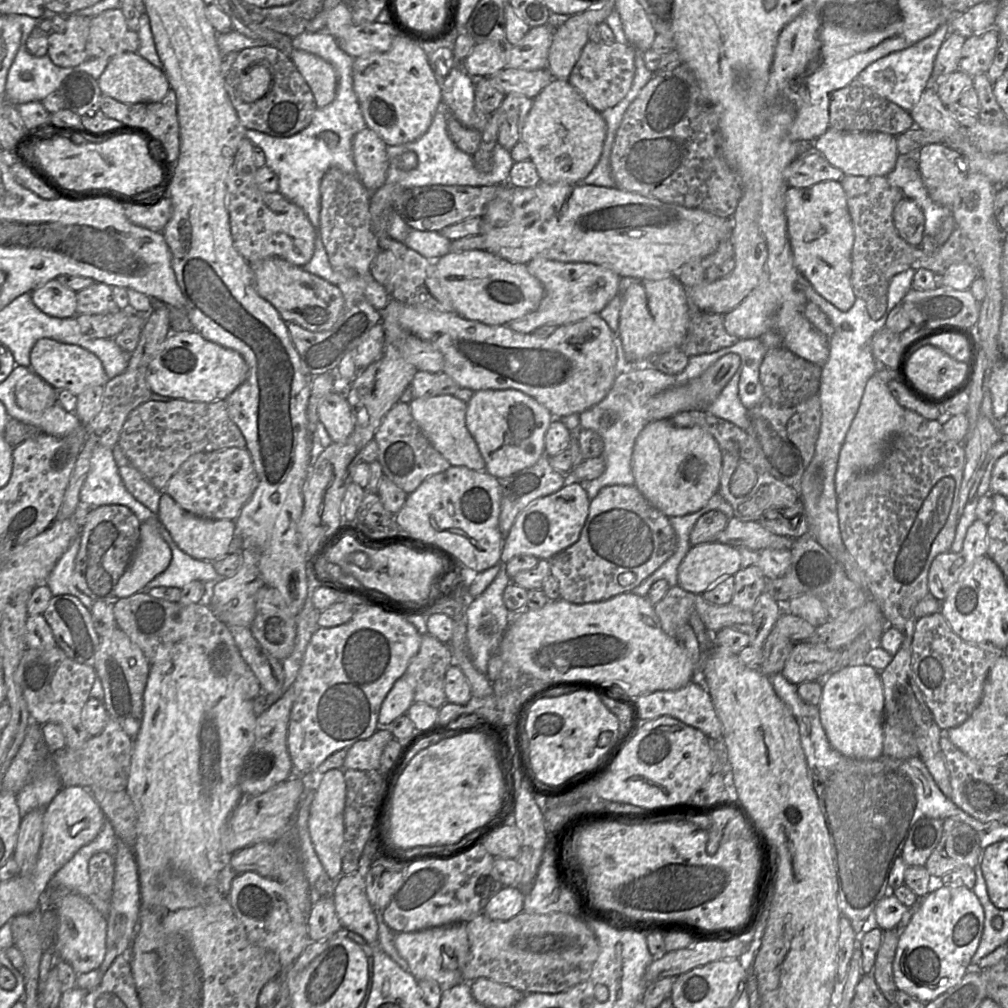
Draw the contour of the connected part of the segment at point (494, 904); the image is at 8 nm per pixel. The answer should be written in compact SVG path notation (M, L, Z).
M503 887L483 909L492 920L508 921L523 912L524 894L518 887Z

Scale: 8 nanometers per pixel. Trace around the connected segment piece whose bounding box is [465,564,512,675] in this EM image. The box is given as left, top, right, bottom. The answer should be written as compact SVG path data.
M506 564L498 572L492 583L475 599L470 599L465 608L467 627L467 641L470 650L470 658L475 668L486 675L488 662L496 652L502 636L511 622L511 612L503 602L503 592L511 583L511 577L506 573Z

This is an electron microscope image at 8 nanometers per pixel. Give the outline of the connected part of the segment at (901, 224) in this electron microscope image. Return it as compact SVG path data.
M904 197L893 210L895 228L909 245L921 247L925 231L925 217L918 204Z

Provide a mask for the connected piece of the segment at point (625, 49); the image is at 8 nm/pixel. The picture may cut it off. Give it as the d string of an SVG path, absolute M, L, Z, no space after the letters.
M588 41L572 69L568 81L597 111L617 105L629 92L635 75L635 49L630 44Z

